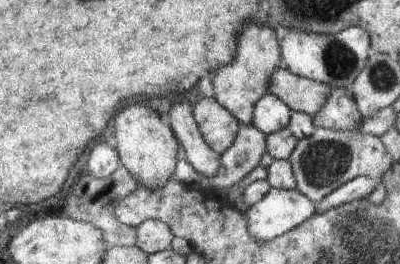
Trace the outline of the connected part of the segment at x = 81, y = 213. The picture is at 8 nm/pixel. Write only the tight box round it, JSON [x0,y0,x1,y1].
[58,165,136,248]

